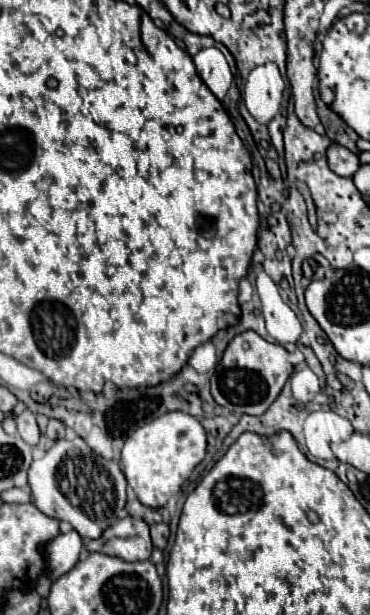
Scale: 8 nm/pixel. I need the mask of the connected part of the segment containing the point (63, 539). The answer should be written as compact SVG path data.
M76 530L68 534L58 534L54 540L46 544L46 572L50 580L58 580L62 574L70 572L78 562L82 552L82 538L78 538Z

